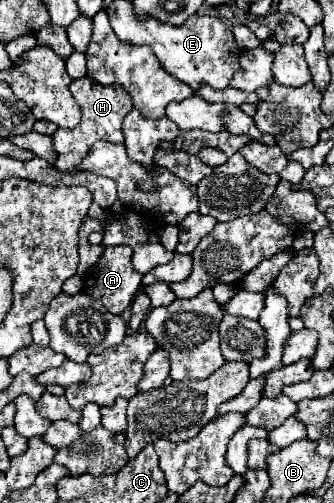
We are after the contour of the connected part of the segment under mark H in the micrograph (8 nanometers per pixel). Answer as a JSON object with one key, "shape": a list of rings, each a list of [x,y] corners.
{"shape":[[[89,76],[73,80],[69,88],[71,88],[71,94],[73,94],[75,102],[81,106],[81,122],[73,130],[59,128],[53,134],[53,144],[55,144],[55,150],[57,150],[55,168],[65,170],[65,172],[79,172],[79,164],[83,162],[89,148],[97,140],[123,142],[121,124],[123,124],[123,118],[127,116],[127,112],[133,108],[133,104],[131,104],[131,96],[125,92],[125,88],[119,88],[119,84],[101,86],[95,80],[91,80]]]}

